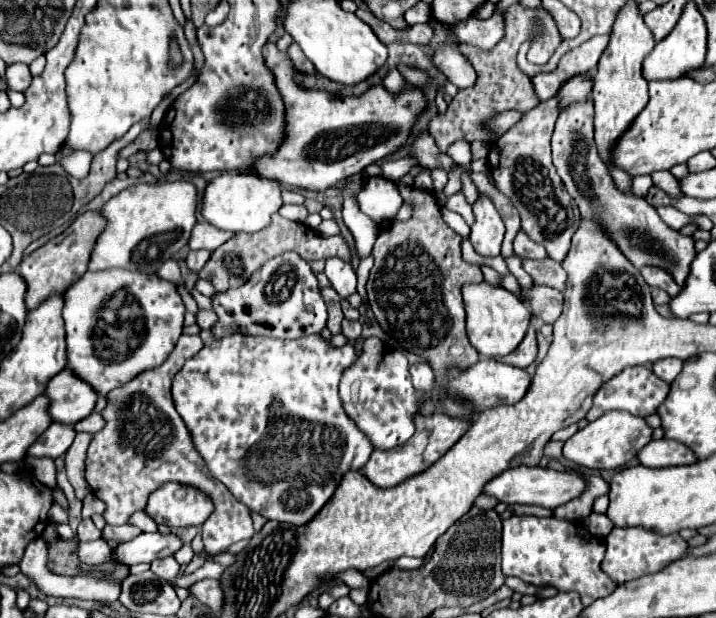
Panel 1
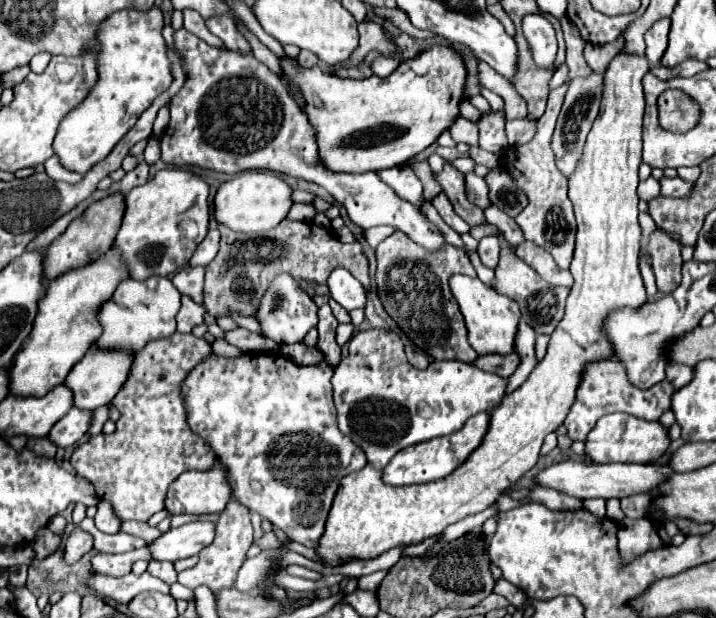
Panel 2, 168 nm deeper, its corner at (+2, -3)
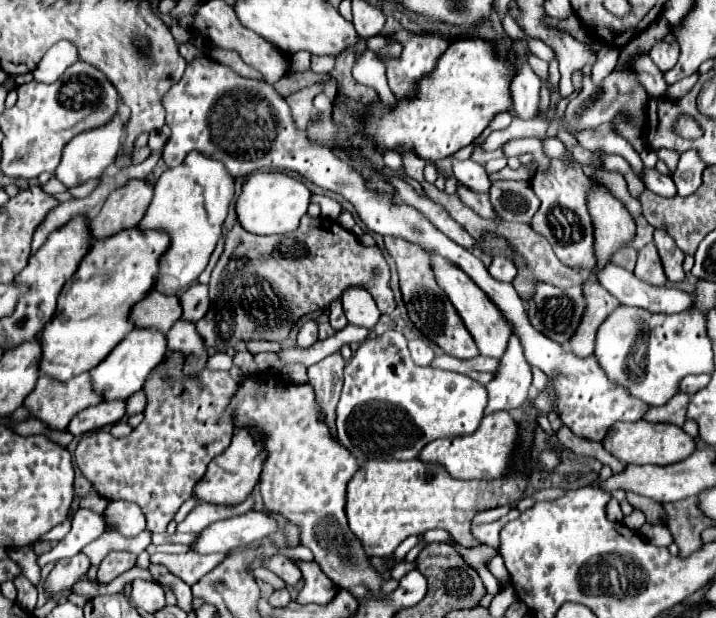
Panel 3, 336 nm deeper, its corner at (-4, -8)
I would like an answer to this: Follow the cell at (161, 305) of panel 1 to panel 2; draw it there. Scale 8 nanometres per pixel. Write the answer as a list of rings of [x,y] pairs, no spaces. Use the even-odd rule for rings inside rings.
[[[151,276],[143,282],[133,278],[121,280],[115,296],[111,296],[111,300],[107,300],[107,304],[103,304],[103,308],[99,308],[97,312],[97,320],[103,332],[93,346],[99,350],[129,350],[135,356],[147,346],[147,342],[167,338],[177,330],[175,316],[181,306],[179,300],[181,294],[169,278]]]

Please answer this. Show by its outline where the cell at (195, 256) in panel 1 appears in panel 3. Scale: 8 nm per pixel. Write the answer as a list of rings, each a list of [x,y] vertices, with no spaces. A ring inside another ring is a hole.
[[[193,283],[189,289],[185,289],[181,295],[181,319],[183,321],[199,321],[207,309],[209,309],[209,289],[207,285],[201,285],[201,283]]]

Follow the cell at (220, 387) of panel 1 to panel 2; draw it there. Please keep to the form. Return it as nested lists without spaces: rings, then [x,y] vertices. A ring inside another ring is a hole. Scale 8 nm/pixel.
[[[209,354],[205,360],[201,360],[183,380],[181,384],[181,400],[187,412],[187,424],[193,428],[193,432],[197,436],[201,436],[215,452],[215,458],[223,464],[225,472],[227,472],[227,484],[231,486],[233,498],[239,500],[243,506],[247,506],[251,512],[261,514],[265,520],[269,520],[275,528],[283,530],[291,540],[301,542],[303,546],[315,548],[319,536],[325,530],[325,520],[333,502],[333,496],[339,488],[339,482],[343,476],[361,470],[367,464],[367,458],[363,456],[363,450],[353,442],[347,440],[347,436],[343,436],[343,432],[339,432],[337,424],[335,424],[335,404],[333,404],[333,392],[331,392],[331,376],[333,376],[333,366],[327,362],[321,364],[313,364],[313,366],[305,366],[305,364],[297,364],[293,360],[287,360],[279,354],[239,354],[235,358],[227,358],[227,356],[217,356],[217,354]]]

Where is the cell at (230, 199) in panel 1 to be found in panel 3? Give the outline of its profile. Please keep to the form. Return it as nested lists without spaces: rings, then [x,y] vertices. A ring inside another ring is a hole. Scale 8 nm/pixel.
[[[255,171],[243,185],[237,199],[239,223],[253,235],[281,235],[297,229],[301,217],[311,203],[311,189],[289,173],[283,171]]]

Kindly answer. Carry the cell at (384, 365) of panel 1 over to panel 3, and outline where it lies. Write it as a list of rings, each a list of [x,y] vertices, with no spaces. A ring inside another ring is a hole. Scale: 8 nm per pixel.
[[[387,331],[381,337],[363,341],[351,363],[345,365],[345,385],[341,401],[337,405],[339,443],[359,463],[365,463],[369,459],[413,459],[433,439],[471,435],[483,419],[485,405],[487,391],[481,383],[461,373],[415,365],[409,357],[405,337],[399,331]]]

